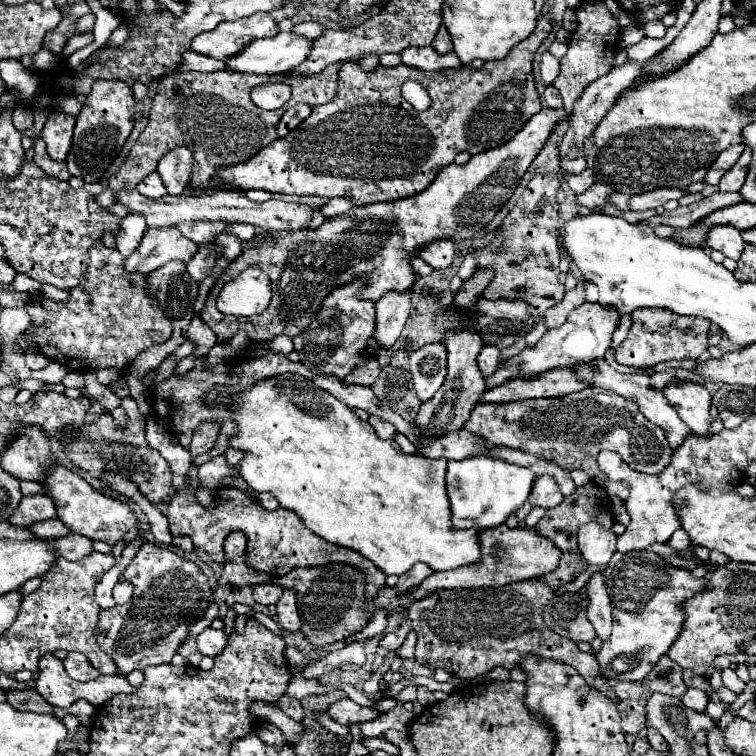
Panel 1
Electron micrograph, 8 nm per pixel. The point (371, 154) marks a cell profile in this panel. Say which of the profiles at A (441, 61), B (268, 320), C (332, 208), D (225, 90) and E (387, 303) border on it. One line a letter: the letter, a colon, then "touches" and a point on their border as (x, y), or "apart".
A: touches (431, 70)
B: touches (408, 196)
C: touches (347, 197)
D: touches (239, 162)
E: apart

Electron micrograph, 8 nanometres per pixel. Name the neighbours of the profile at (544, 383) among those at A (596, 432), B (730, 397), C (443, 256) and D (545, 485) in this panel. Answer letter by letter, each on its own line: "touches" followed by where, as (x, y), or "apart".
A: touches (533, 398)
B: apart
C: apart
D: apart

